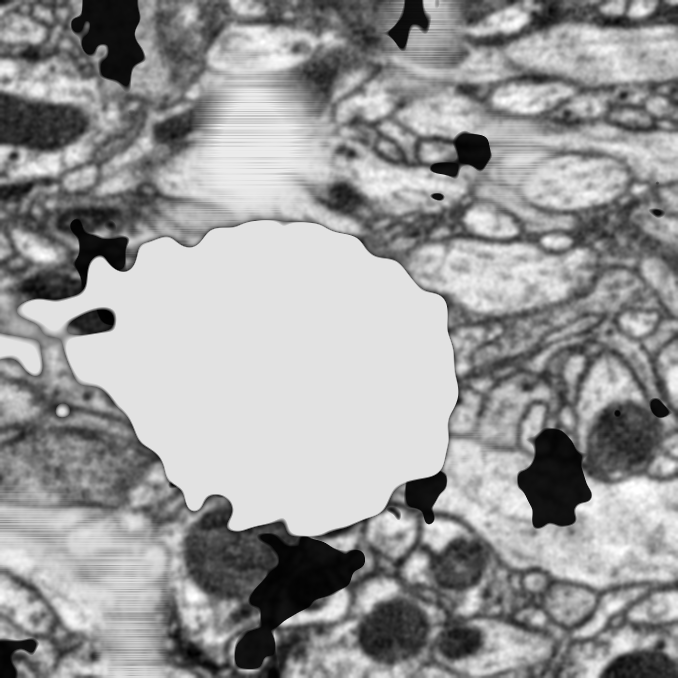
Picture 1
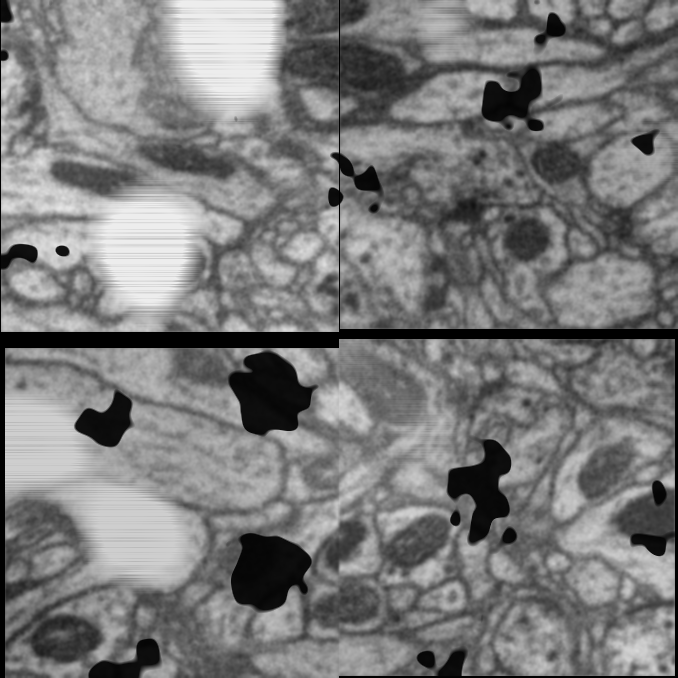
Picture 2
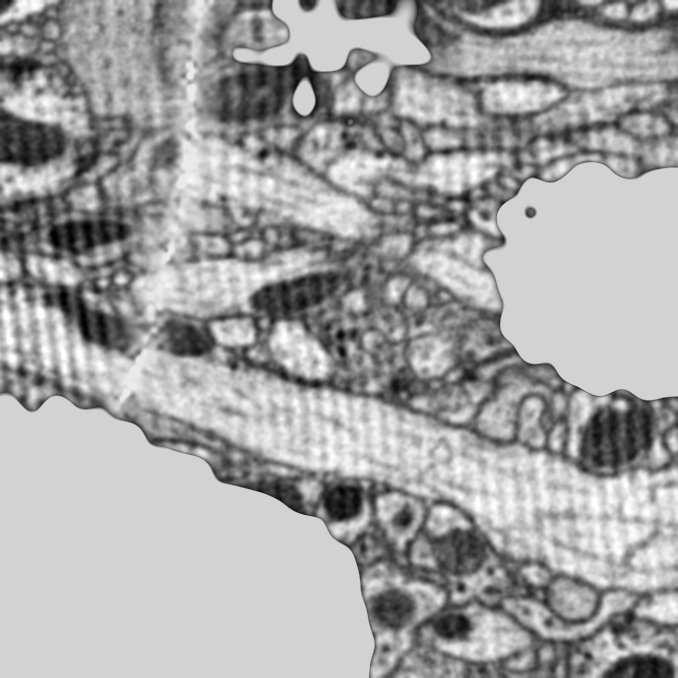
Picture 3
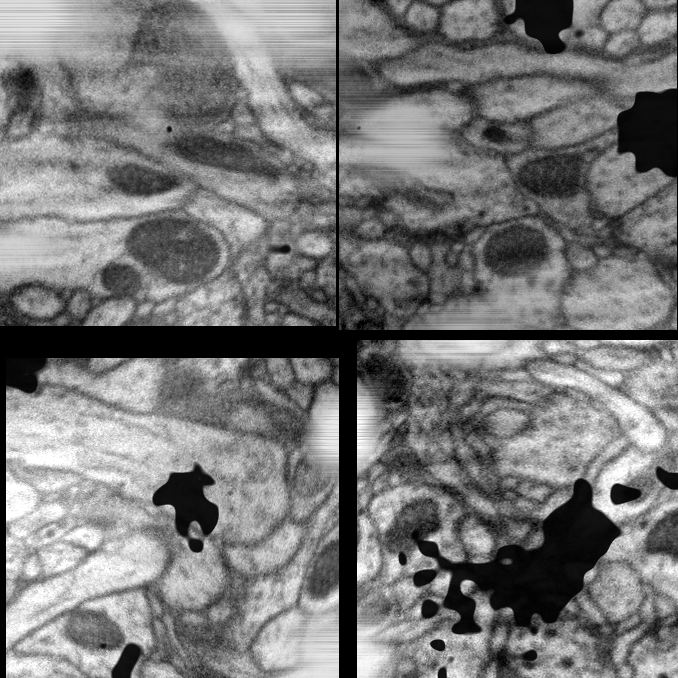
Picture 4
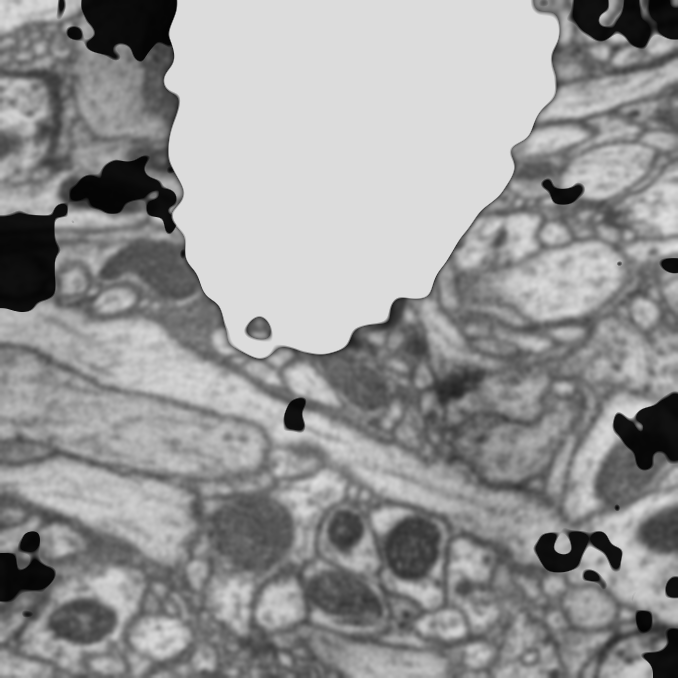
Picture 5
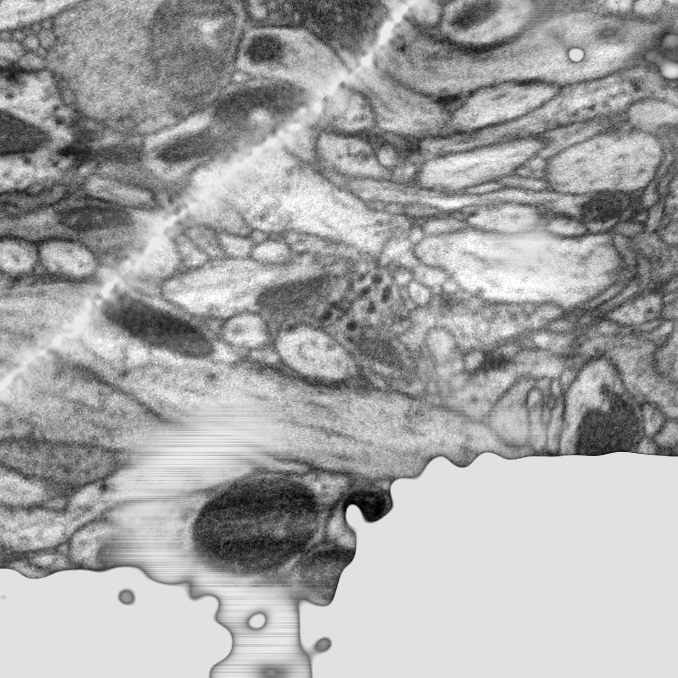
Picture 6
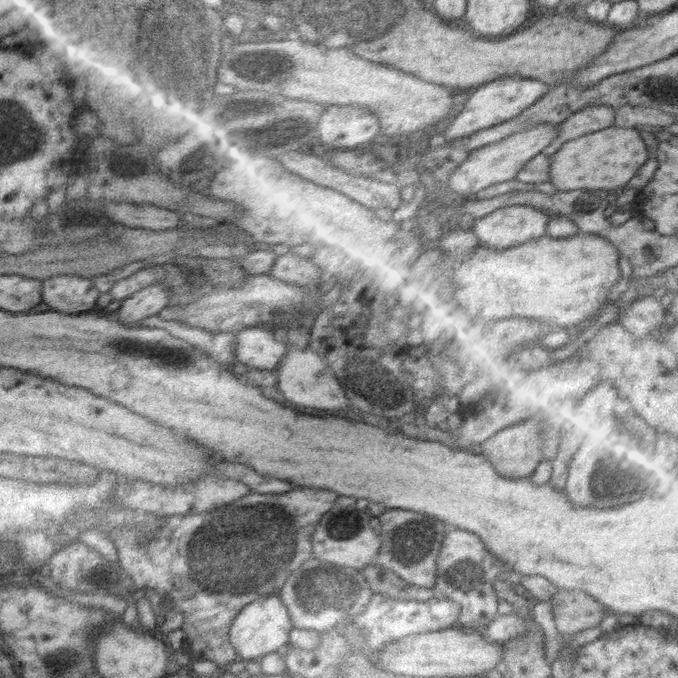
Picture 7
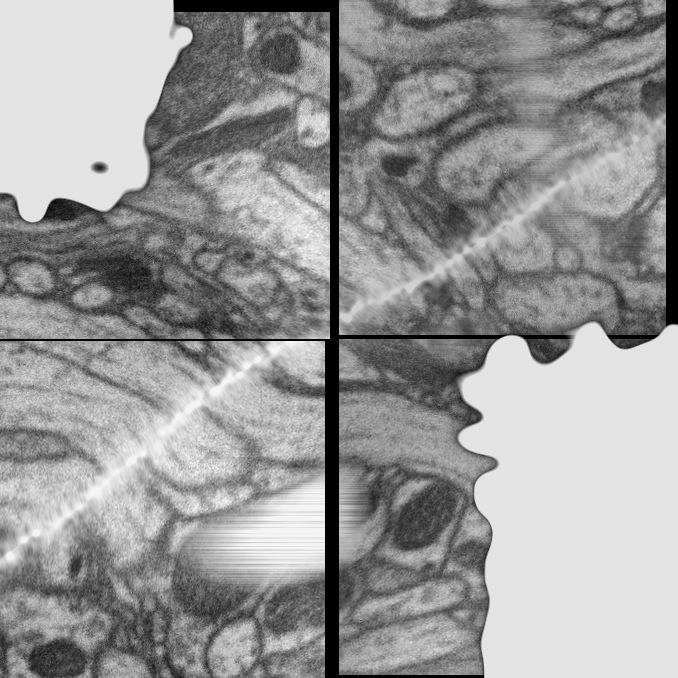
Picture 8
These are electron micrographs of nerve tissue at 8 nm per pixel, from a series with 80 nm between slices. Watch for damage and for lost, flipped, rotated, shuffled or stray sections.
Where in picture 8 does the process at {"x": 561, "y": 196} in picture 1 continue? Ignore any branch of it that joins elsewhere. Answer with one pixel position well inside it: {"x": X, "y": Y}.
{"x": 609, "y": 172}

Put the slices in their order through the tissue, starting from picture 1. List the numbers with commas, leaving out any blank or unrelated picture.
1, 3, 6, 7, 8, 5, 2, 4

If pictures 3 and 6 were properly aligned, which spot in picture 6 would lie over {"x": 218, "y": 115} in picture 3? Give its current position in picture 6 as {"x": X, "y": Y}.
{"x": 222, "y": 133}

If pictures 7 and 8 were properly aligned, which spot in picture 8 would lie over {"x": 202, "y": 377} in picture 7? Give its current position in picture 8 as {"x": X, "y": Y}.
{"x": 170, "y": 360}

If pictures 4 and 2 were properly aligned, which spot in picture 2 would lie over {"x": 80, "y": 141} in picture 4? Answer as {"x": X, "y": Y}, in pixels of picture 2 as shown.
{"x": 80, "y": 152}

